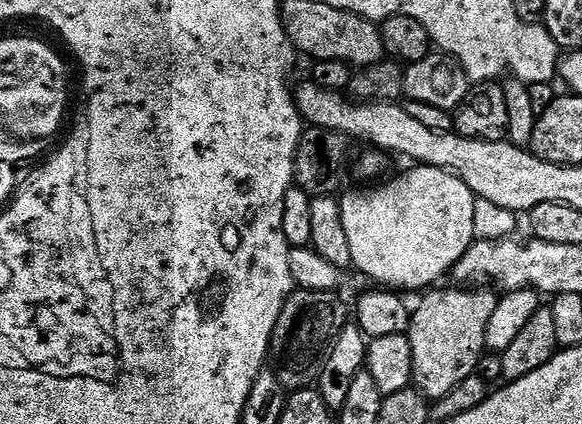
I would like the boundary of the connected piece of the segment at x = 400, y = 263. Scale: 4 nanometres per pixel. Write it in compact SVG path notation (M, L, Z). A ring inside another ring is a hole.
M417 164L409 169L413 170L391 179L386 186L353 190L339 198L355 270L366 274L373 281L370 283L397 292L424 291L437 284L432 282L444 274L446 277L475 241L477 198L471 188L457 175L434 166Z

